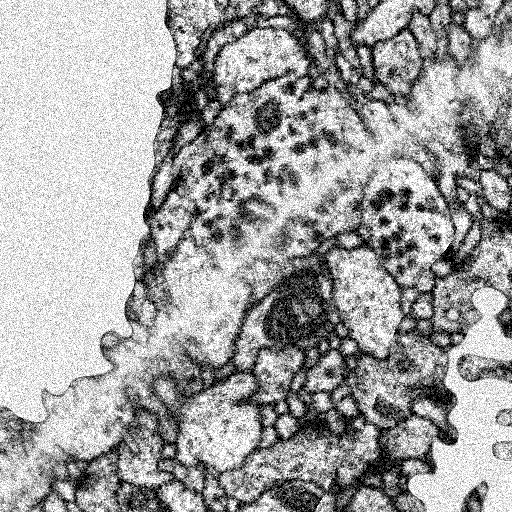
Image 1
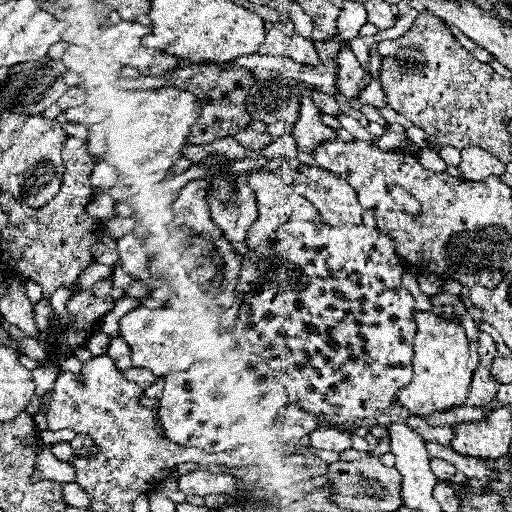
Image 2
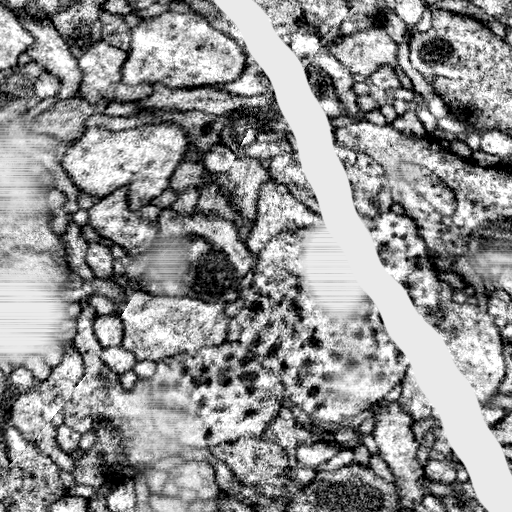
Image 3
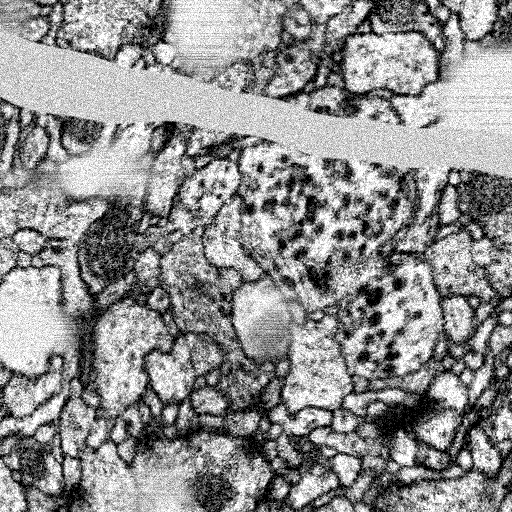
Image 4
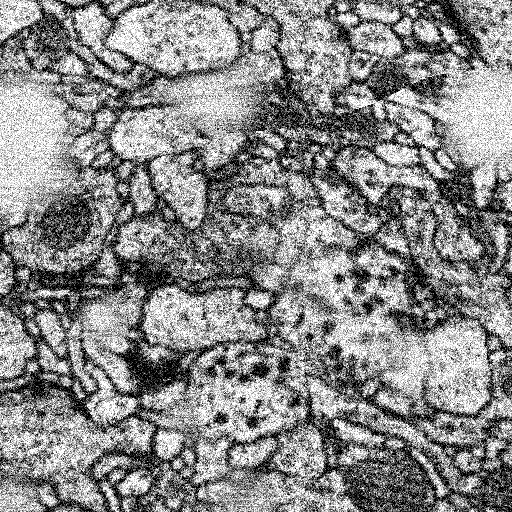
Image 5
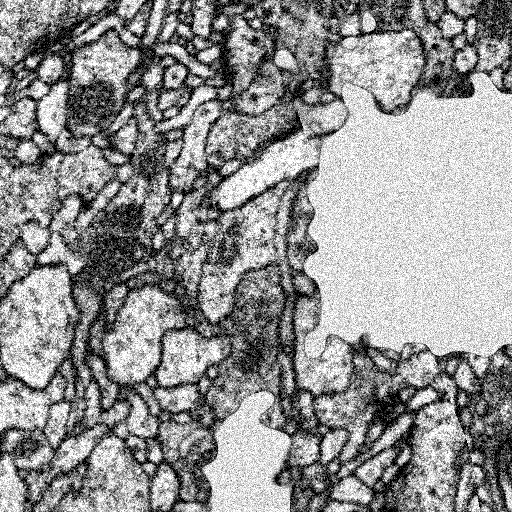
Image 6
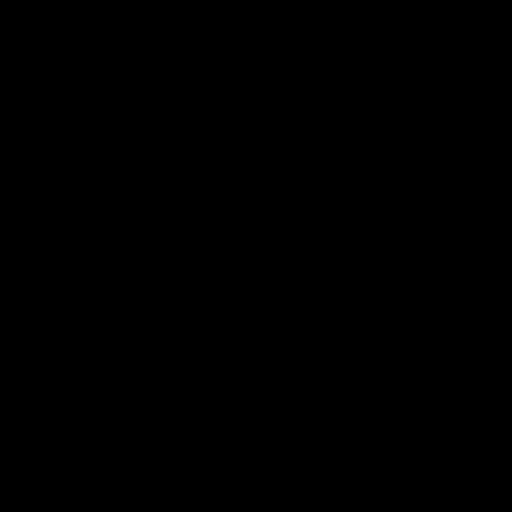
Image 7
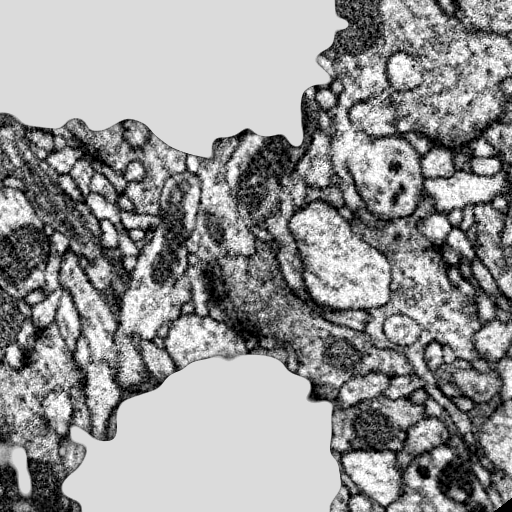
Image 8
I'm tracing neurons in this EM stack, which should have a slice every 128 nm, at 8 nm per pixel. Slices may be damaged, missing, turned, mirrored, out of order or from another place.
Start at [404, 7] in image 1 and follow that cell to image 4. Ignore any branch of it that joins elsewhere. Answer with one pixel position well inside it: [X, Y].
[415, 113]

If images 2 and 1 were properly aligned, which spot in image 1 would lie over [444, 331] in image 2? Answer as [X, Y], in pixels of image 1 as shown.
[228, 68]

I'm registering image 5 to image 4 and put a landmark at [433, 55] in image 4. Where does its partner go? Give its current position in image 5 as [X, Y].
[471, 413]

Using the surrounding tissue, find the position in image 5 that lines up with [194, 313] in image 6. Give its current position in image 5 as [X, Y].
[228, 187]

